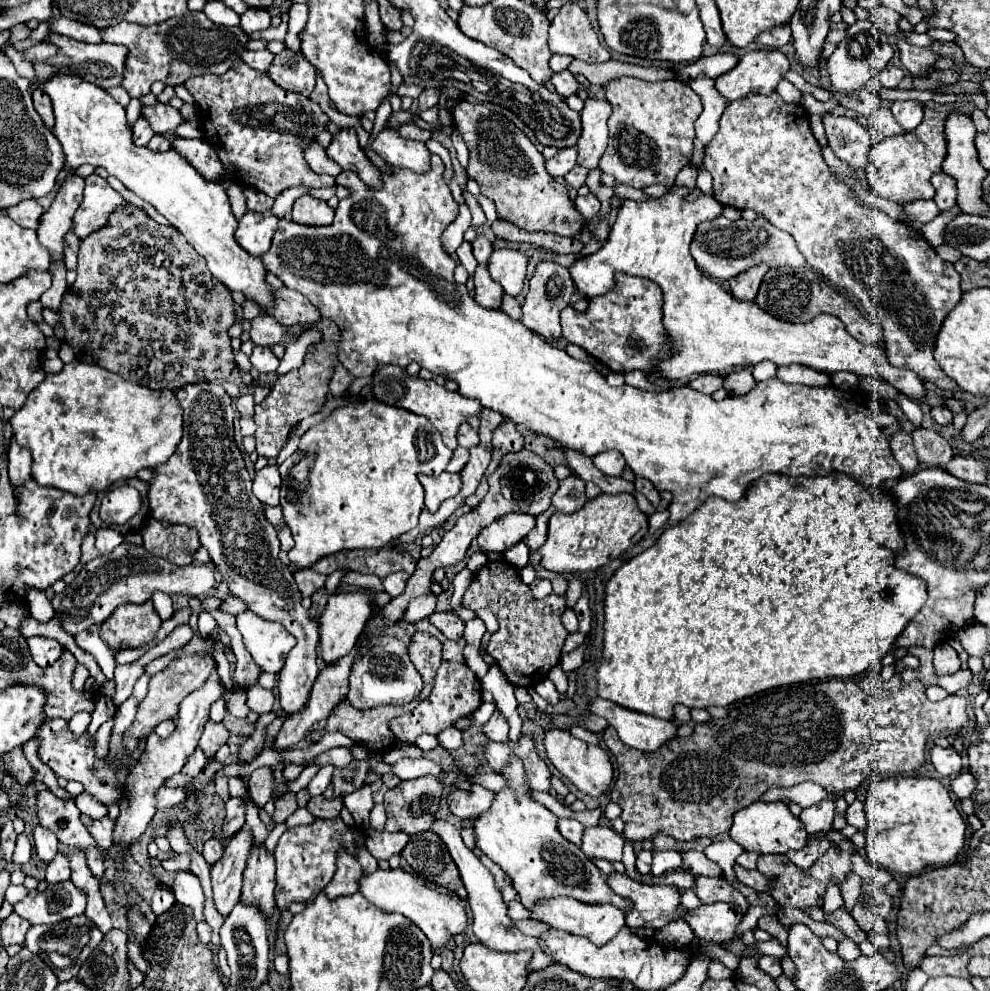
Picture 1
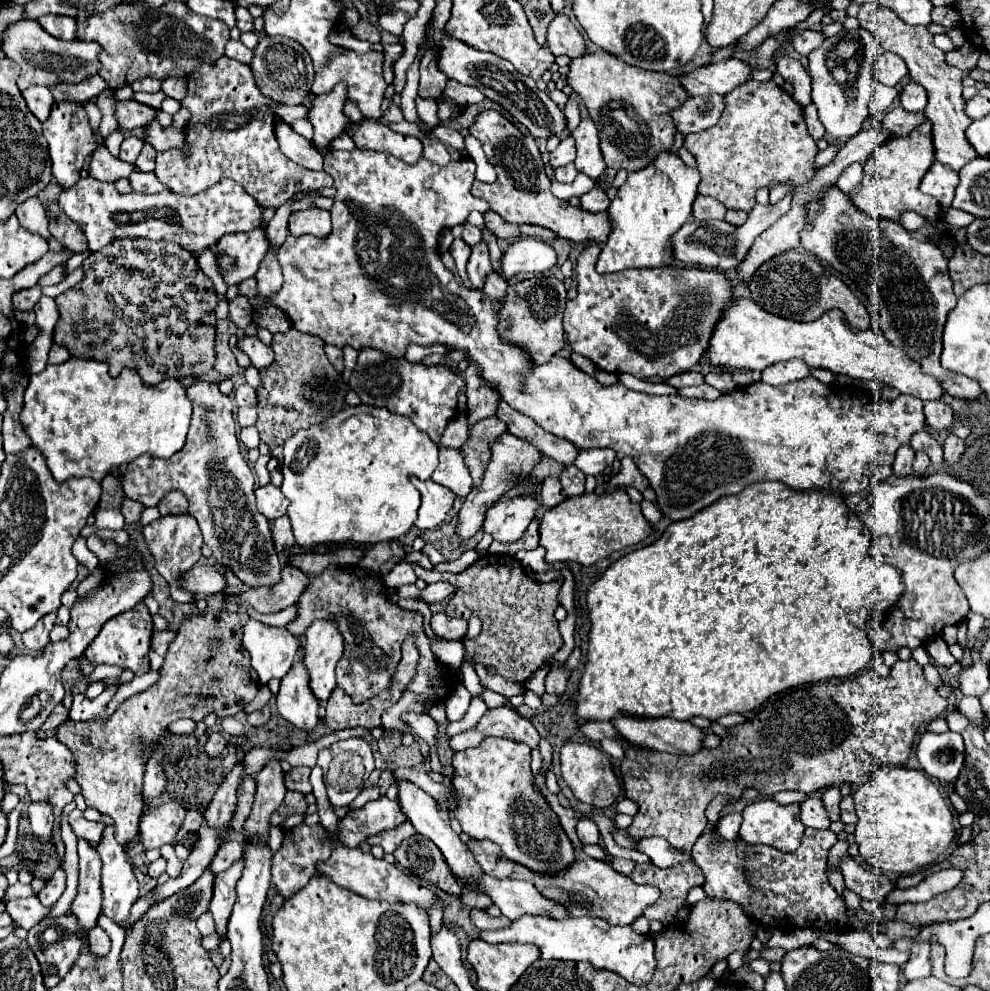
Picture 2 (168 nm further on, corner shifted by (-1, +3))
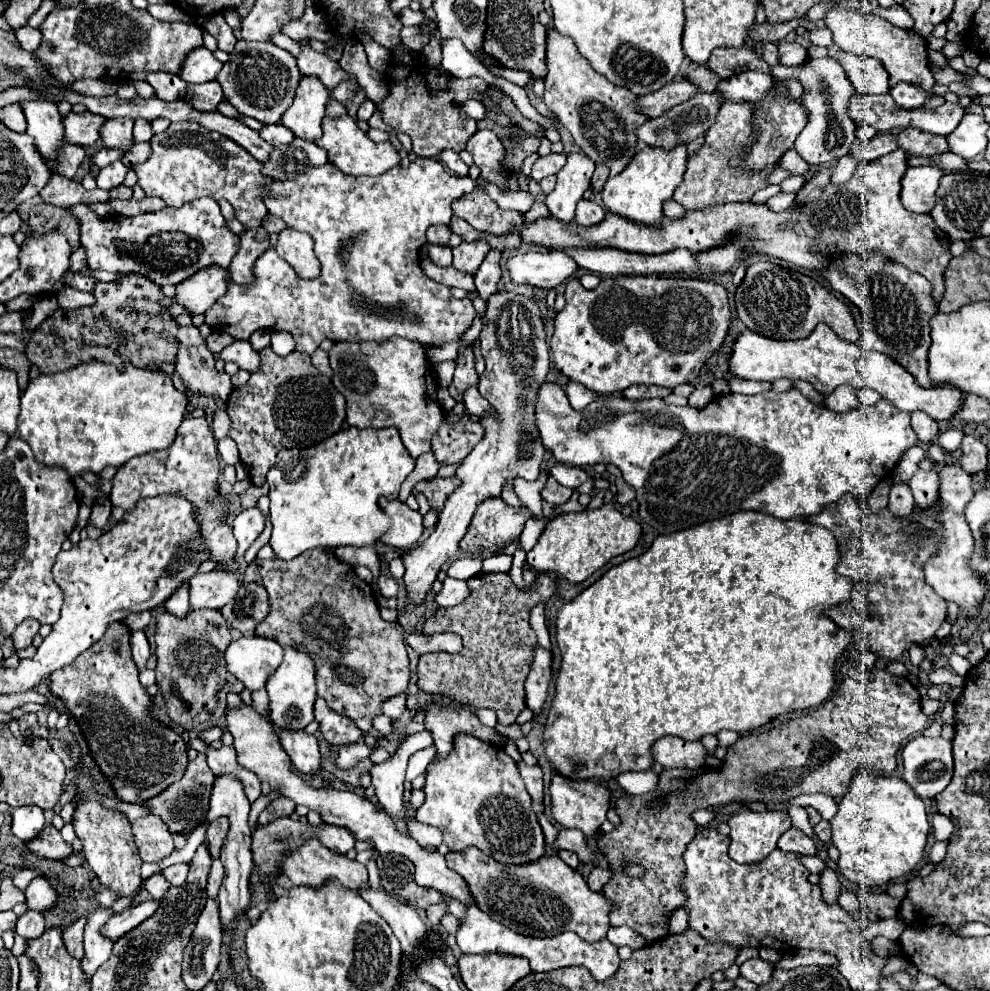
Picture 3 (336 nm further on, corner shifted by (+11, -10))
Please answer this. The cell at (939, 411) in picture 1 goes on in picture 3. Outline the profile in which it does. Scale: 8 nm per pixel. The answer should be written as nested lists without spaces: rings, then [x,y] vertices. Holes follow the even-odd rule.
[[[914,412],[914,414],[912,414],[912,430],[916,432],[918,440],[924,442],[924,444],[932,442],[932,440],[940,434],[938,422],[932,420],[930,416],[926,416],[924,412]]]

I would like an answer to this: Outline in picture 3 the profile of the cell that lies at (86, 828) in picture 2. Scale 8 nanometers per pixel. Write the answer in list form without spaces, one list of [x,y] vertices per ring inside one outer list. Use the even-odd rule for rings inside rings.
[[[48,824],[38,838],[34,838],[32,842],[28,842],[28,848],[32,852],[36,852],[38,856],[44,858],[56,858],[56,860],[64,860],[72,854],[72,846],[68,842],[62,840],[60,830],[56,830],[52,824]]]

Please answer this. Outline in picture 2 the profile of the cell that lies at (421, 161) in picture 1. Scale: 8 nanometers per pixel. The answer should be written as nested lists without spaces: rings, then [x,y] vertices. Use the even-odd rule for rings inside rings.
[[[362,119],[358,123],[350,123],[346,127],[346,133],[354,139],[358,149],[390,153],[404,163],[416,163],[416,159],[422,157],[422,143],[416,137],[394,133],[378,121]]]

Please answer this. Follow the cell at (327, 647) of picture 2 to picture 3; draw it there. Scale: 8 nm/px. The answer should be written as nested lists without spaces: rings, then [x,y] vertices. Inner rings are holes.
[[[284,648],[284,662],[266,682],[266,690],[270,696],[270,718],[278,724],[278,728],[302,730],[314,720],[314,702],[316,702],[316,664],[298,648]]]

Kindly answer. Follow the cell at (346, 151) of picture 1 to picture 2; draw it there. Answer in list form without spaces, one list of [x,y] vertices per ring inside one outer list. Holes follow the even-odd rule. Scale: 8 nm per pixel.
[[[344,81],[336,83],[328,93],[320,93],[314,97],[308,109],[308,121],[314,127],[314,143],[322,155],[326,155],[328,143],[340,135],[348,123],[348,117],[342,113],[344,101],[348,99]]]

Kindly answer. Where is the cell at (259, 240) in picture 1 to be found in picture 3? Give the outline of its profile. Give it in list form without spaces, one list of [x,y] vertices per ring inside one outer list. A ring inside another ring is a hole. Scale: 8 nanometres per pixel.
[[[202,268],[196,276],[190,276],[176,286],[176,302],[186,306],[192,314],[202,314],[224,296],[228,284],[228,268]]]

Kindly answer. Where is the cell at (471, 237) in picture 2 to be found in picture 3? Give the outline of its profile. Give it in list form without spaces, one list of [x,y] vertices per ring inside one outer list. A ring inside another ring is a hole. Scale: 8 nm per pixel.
[[[438,224],[438,226],[430,226],[426,236],[428,236],[428,242],[430,242],[430,244],[450,246],[450,244],[448,244],[448,240],[450,240],[450,228],[448,228],[448,226],[442,226],[442,224]]]

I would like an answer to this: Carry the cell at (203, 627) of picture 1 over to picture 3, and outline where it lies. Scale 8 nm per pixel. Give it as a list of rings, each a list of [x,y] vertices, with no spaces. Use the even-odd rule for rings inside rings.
[[[186,582],[168,598],[166,610],[178,618],[184,618],[188,614],[190,606],[188,606],[188,584]]]

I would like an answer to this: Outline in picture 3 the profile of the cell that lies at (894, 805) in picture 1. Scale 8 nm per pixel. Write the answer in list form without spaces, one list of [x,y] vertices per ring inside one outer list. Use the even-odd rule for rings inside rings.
[[[866,772],[856,774],[850,792],[840,800],[838,812],[832,818],[832,842],[840,850],[838,868],[848,880],[860,886],[888,884],[896,878],[914,872],[924,858],[928,832],[930,832],[930,824],[928,824],[924,802],[898,776],[874,776]]]

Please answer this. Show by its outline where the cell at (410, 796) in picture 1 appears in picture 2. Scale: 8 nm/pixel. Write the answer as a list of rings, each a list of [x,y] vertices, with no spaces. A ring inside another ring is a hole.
[[[380,797],[376,801],[368,801],[362,809],[350,811],[344,819],[338,821],[338,833],[326,833],[330,841],[338,839],[344,847],[358,847],[370,835],[378,835],[382,829],[394,829],[404,823],[404,813],[400,811],[400,803],[390,801],[388,797]]]

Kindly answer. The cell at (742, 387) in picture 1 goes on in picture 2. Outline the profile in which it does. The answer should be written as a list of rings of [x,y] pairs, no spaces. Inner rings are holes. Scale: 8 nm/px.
[[[710,371],[710,373],[704,375],[704,379],[706,379],[708,385],[716,387],[722,393],[730,393],[730,391],[734,391],[738,387],[728,371]]]

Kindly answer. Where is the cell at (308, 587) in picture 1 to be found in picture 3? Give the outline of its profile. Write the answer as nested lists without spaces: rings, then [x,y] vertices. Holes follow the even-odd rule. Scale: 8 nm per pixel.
[[[256,582],[242,584],[236,598],[222,608],[222,616],[228,620],[228,624],[232,624],[232,628],[240,630],[242,634],[254,632],[268,612],[270,604],[266,588]]]

